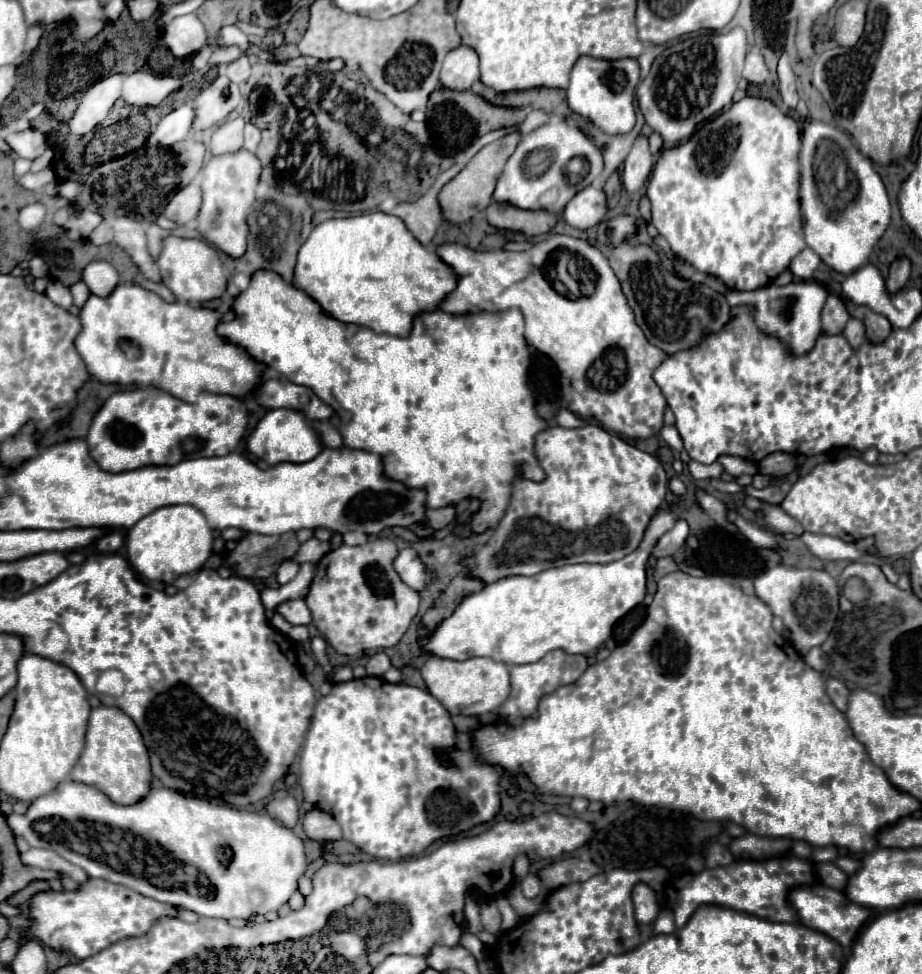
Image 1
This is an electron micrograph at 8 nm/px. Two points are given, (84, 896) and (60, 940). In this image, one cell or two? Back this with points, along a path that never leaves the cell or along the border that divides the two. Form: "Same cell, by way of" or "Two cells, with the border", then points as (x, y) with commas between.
Same cell, by way of (86, 931)

